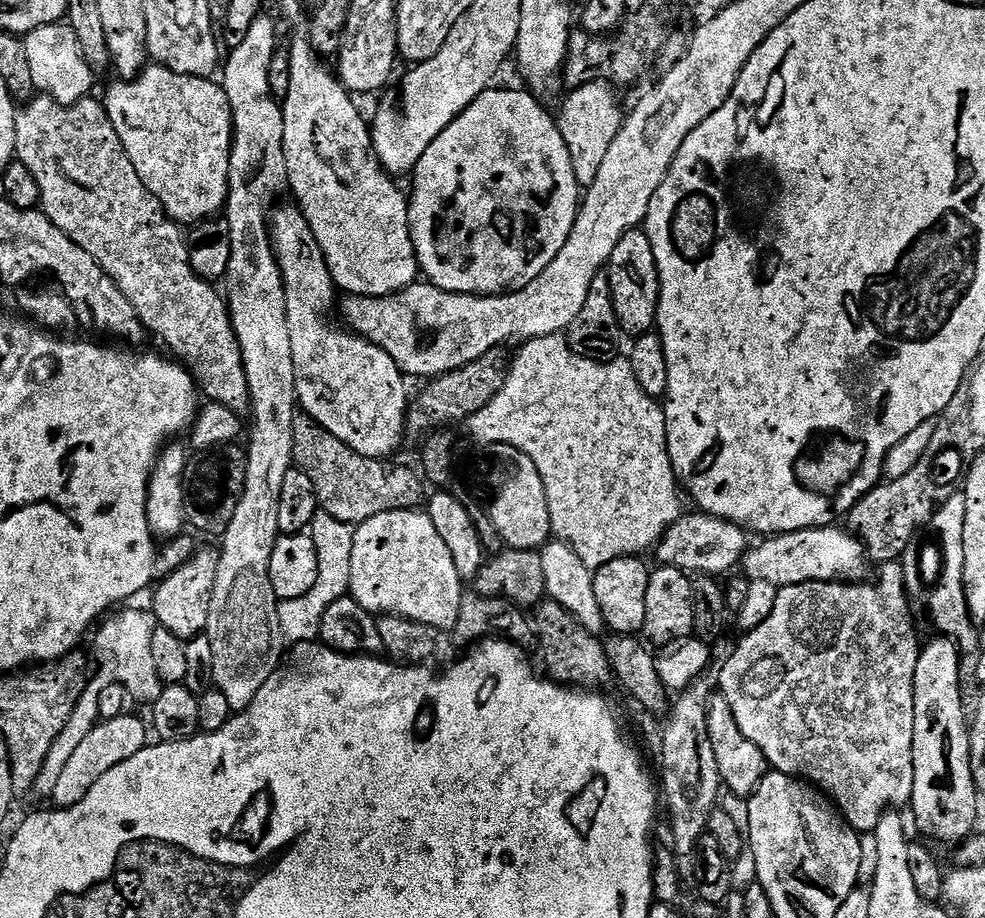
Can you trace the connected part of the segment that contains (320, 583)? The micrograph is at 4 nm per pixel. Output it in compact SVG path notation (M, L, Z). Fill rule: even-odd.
M327 514L317 515L310 525L310 535L316 544L319 564L316 585L304 596L283 601L280 607L281 630L289 645L300 644L303 640L316 640L324 621L326 610L334 601L349 591L352 582L352 534L353 525L343 524L338 518Z

